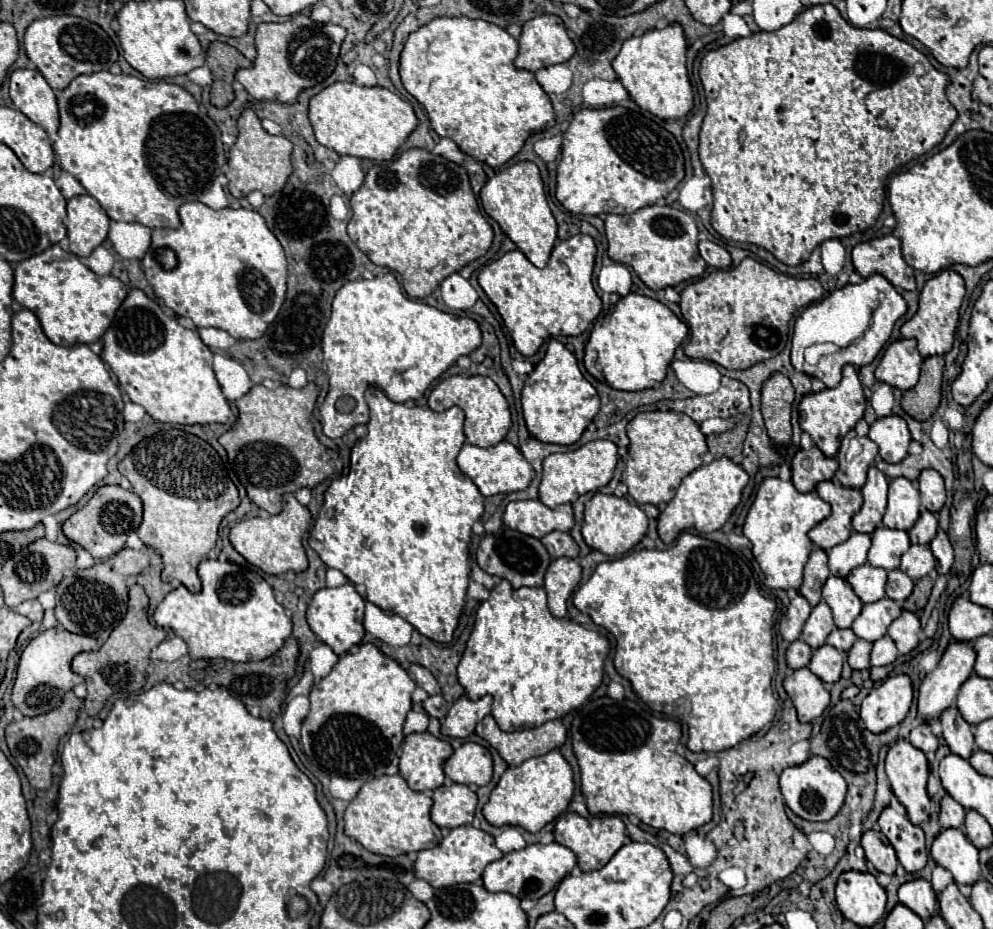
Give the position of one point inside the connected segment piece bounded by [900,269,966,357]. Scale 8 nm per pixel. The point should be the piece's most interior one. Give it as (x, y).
(934, 325)

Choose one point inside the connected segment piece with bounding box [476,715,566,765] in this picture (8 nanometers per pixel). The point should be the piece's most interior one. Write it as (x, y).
(516, 747)

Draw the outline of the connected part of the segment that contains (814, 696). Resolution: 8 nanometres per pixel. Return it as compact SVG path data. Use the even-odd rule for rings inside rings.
M798 669L788 675L784 679L784 689L798 711L800 723L812 723L830 703L830 693L810 669Z

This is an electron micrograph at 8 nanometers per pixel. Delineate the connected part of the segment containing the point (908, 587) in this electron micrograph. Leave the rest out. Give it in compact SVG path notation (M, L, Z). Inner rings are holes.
M894 569L888 573L888 585L886 585L886 595L894 601L904 601L914 589L914 581L900 569Z

